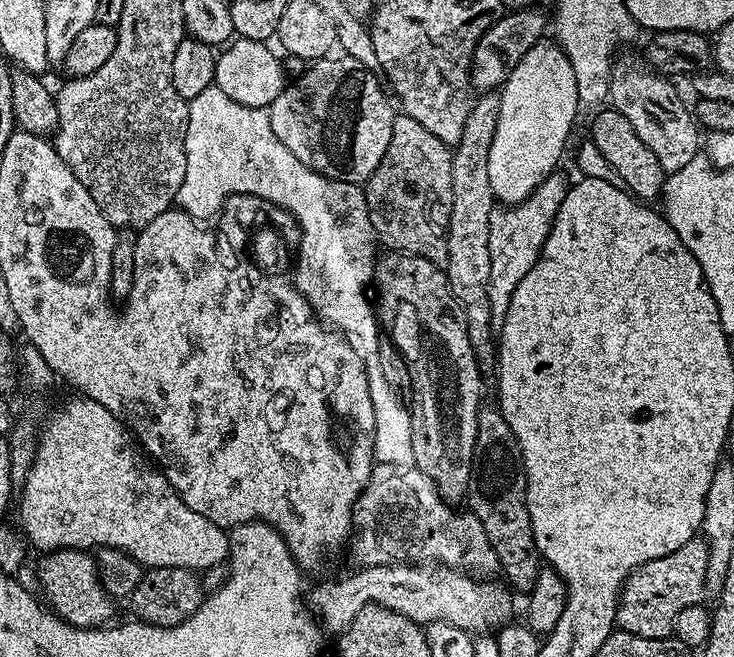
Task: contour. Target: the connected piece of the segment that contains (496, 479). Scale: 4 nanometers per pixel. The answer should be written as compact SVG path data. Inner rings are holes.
M481 407L478 418L478 434L474 443L473 466L470 470L466 495L467 511L473 512L486 530L486 538L496 555L499 571L521 594L532 591L538 571L538 553L532 543L532 527L526 502L526 470L522 450L500 413L499 407Z

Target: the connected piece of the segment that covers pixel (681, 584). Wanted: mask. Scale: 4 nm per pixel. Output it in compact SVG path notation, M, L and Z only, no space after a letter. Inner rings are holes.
M697 538L681 544L673 552L668 552L662 558L654 558L642 566L638 566L629 574L623 588L618 593L615 627L622 632L638 634L638 638L669 639L673 635L678 614L682 614L682 610L686 610L690 606L700 604L703 601L704 592L706 593L708 588L707 569L708 542L703 538Z

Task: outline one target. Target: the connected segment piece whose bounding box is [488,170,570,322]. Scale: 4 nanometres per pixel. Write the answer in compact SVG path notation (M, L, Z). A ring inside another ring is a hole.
M563 170L551 172L533 190L532 193L519 204L497 207L490 214L490 278L488 279L488 297L490 298L490 310L493 321L503 321L506 310L510 306L510 298L514 298L514 290L518 290L518 282L530 274L530 270L538 262L538 258L544 255L544 243L552 229L554 218L562 206L570 187L570 179Z

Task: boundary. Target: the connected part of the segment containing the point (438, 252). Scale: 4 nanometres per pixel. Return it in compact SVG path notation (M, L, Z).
M403 114L393 115L390 146L382 162L363 185L372 228L379 243L396 254L421 256L444 266L448 263L448 227L452 187L452 148L442 143L426 126Z

